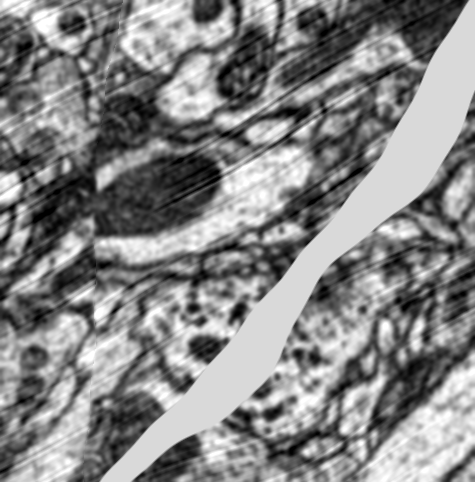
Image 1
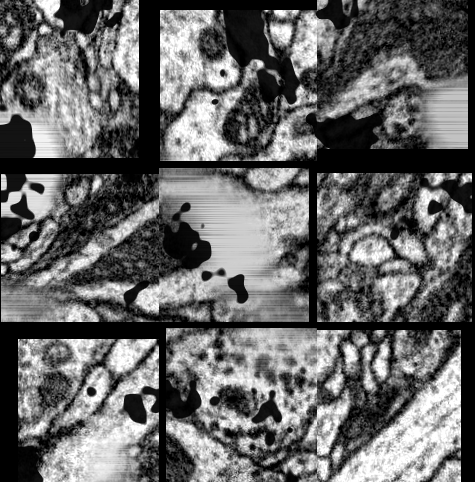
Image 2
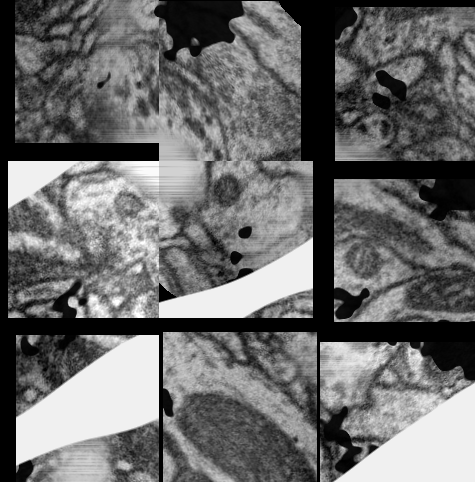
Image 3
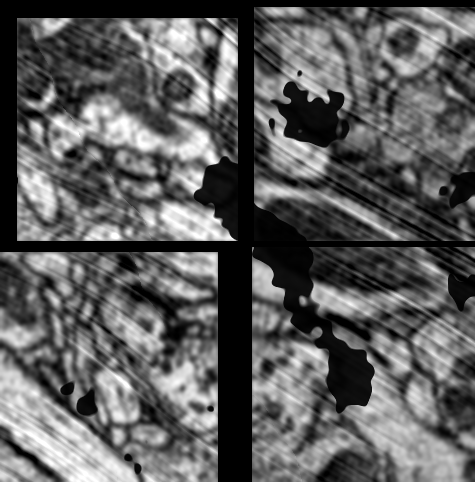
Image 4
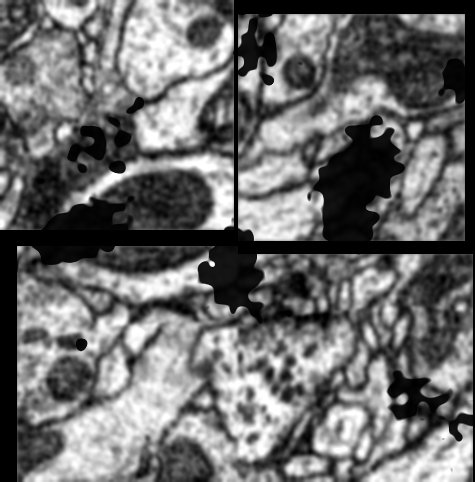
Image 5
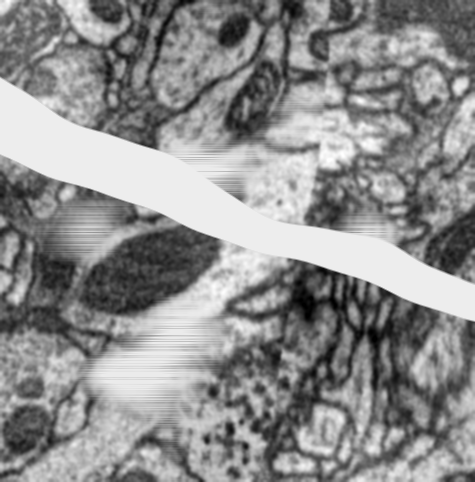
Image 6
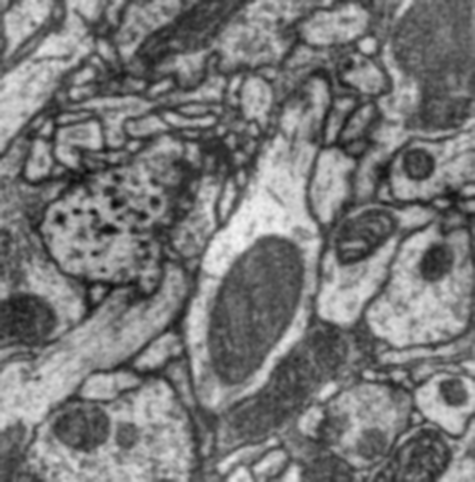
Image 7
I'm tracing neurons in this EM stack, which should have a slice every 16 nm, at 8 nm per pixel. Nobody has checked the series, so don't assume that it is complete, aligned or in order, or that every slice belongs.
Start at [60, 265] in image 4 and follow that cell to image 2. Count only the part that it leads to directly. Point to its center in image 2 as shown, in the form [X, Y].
[392, 293]

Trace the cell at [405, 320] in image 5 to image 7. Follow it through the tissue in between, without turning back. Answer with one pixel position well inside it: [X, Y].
[154, 89]

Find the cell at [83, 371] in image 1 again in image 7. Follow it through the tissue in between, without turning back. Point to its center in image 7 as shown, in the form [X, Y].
[153, 356]

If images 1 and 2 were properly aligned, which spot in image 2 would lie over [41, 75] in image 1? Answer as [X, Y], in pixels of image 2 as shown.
[43, 53]

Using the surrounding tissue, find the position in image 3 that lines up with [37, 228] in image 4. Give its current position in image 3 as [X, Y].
[419, 44]

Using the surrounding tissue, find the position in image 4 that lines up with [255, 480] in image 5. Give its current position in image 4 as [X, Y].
[194, 449]

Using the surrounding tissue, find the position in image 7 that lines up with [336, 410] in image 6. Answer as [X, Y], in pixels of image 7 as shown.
[99, 128]

